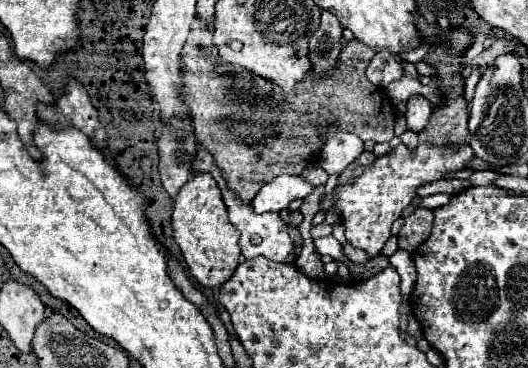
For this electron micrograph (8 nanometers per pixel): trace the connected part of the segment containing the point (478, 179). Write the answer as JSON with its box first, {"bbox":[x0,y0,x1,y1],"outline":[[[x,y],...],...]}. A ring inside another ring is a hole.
{"bbox":[468,171,500,185],"outline":[[[476,171],[468,177],[468,183],[470,185],[492,185],[494,179],[500,177],[500,173],[494,173],[494,171]]]}

